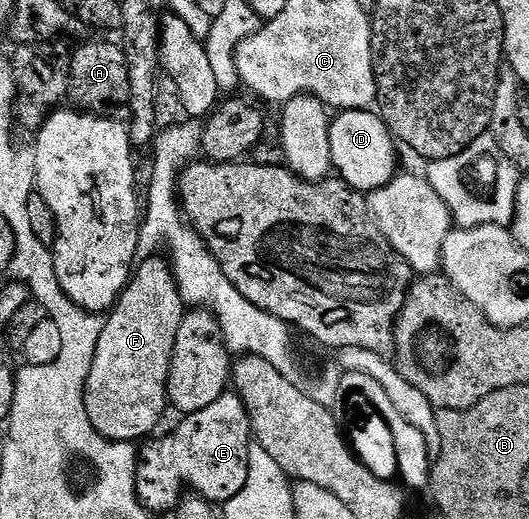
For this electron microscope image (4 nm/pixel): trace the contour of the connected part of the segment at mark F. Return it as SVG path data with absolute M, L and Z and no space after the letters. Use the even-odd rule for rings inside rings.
M146 257L137 264L130 282L118 296L117 303L105 316L106 324L100 333L98 352L86 382L86 408L92 425L106 439L114 443L134 443L153 436L159 430L158 422L168 411L168 373L174 356L176 333L180 333L182 316L188 310L178 292L171 264L162 257Z

